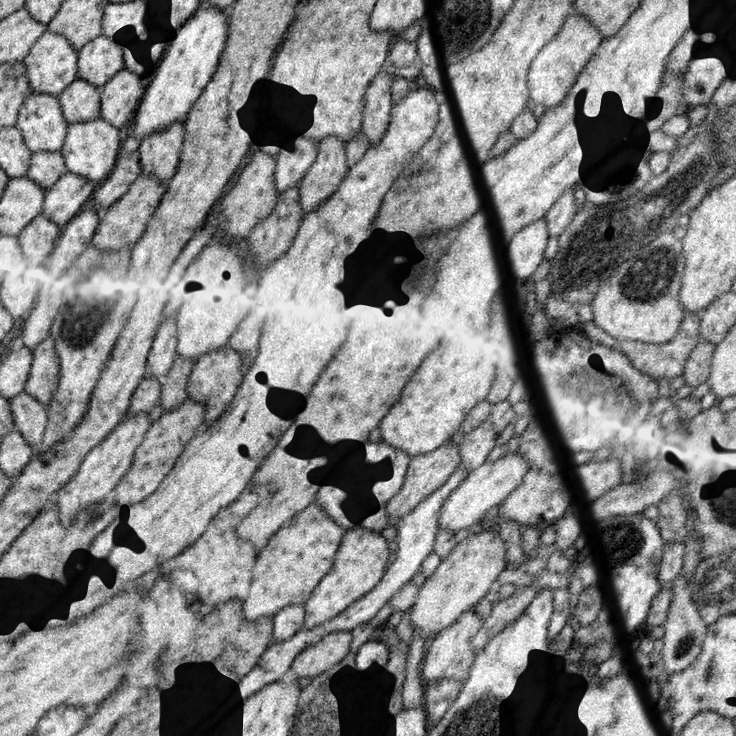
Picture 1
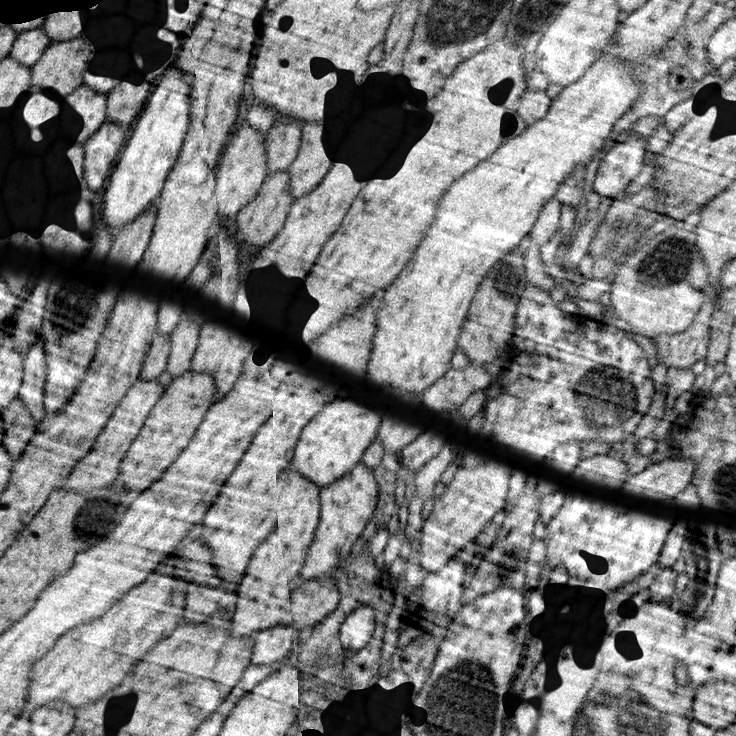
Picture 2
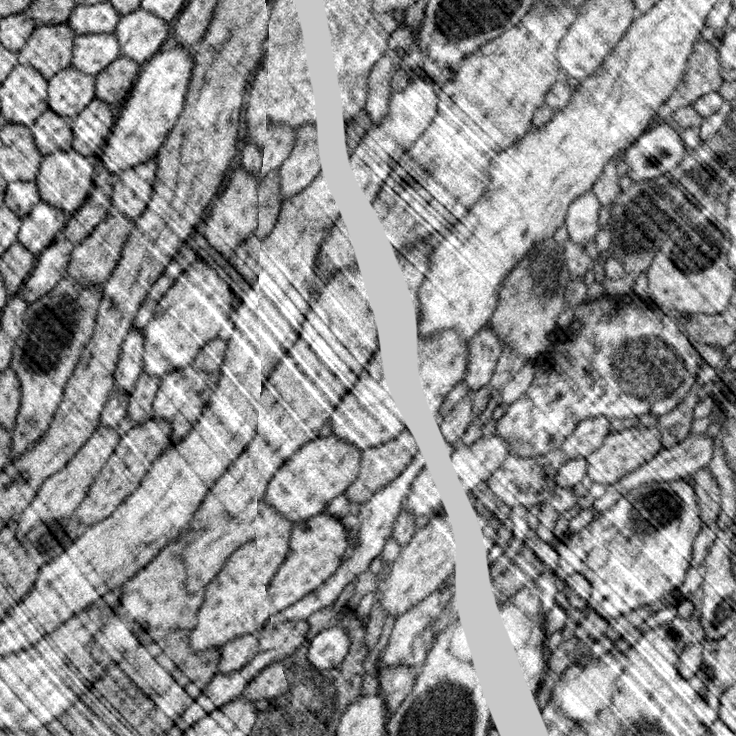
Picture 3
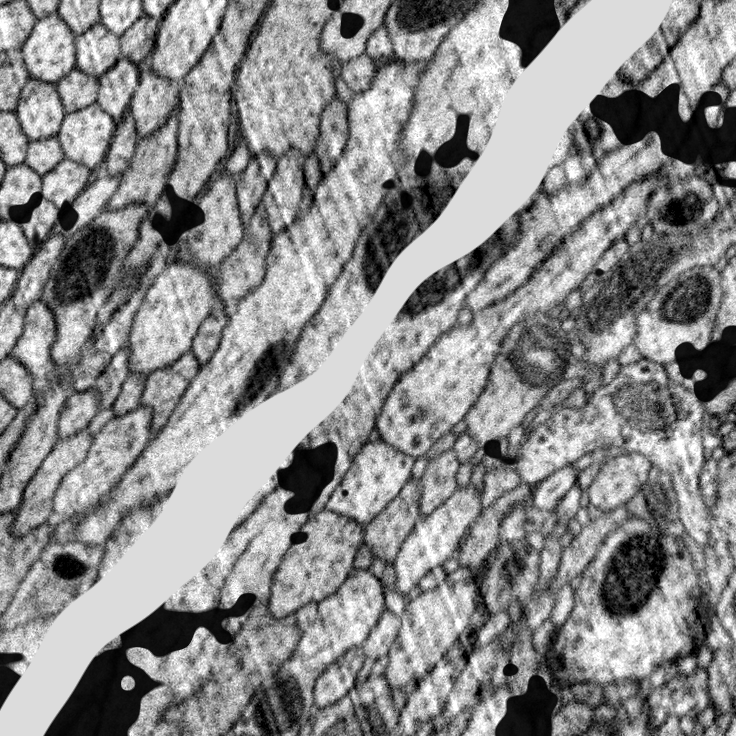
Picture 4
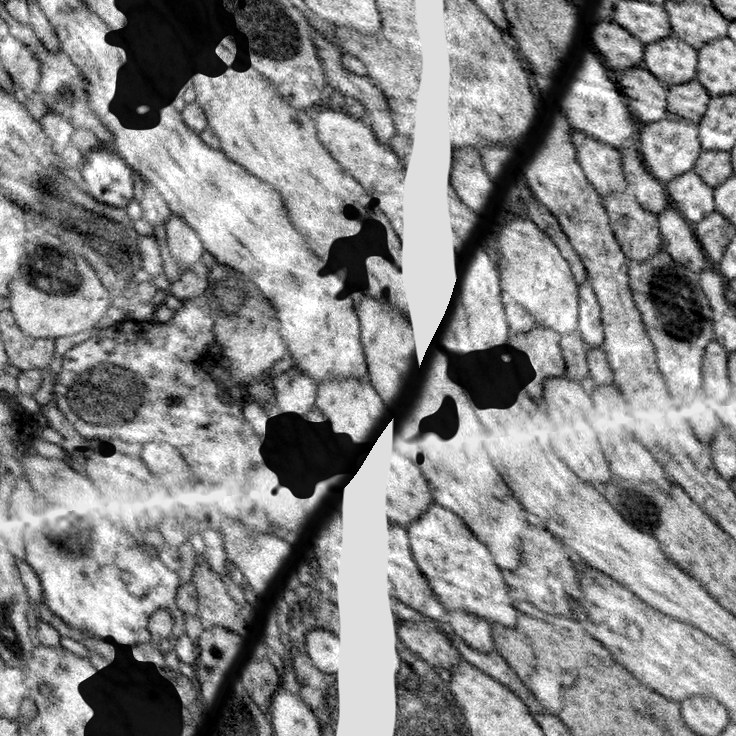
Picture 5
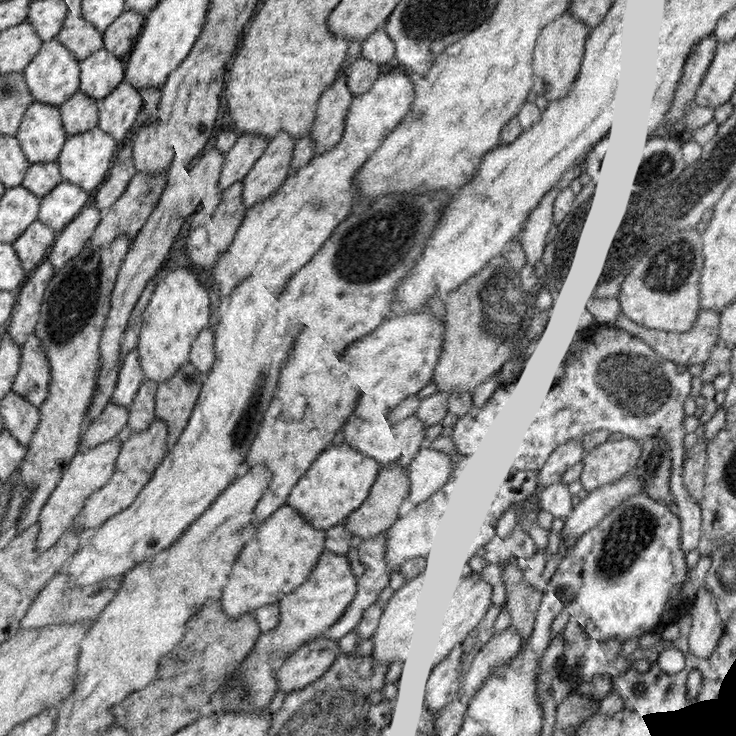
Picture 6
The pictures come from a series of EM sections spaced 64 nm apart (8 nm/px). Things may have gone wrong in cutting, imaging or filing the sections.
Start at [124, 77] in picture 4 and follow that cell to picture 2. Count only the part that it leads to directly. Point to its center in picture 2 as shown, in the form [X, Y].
[101, 153]

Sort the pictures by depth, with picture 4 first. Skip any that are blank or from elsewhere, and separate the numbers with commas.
4, 6, 1, 3, 5, 2

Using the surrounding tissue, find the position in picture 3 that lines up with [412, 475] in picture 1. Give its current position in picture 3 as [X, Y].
[369, 466]

